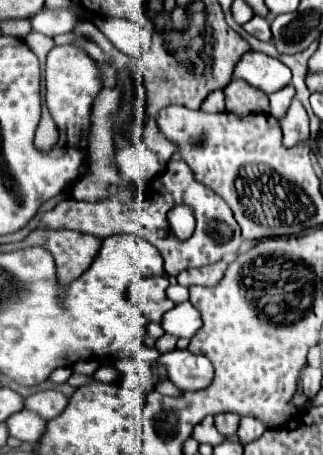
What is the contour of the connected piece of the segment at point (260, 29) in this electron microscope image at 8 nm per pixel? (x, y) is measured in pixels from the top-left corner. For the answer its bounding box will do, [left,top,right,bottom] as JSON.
[243,17,271,41]

